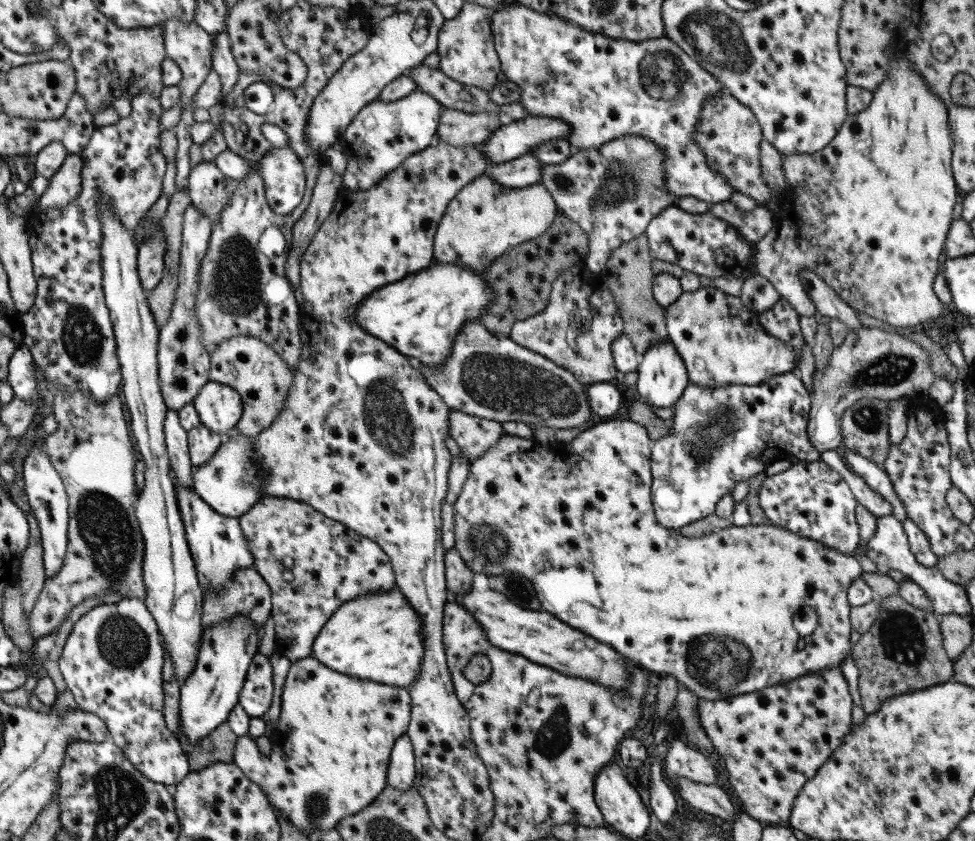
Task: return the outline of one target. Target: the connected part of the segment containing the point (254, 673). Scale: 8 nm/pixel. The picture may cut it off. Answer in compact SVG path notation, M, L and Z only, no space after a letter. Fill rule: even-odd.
M255 653L239 692L238 703L250 717L264 717L273 698L273 670L269 657Z

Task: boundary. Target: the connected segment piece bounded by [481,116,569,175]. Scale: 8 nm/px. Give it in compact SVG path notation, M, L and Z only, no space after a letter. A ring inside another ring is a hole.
M533 116L506 121L499 126L482 144L482 154L485 157L485 175L491 167L501 162L525 155L531 148L549 139L567 137L569 126L561 120L537 119Z

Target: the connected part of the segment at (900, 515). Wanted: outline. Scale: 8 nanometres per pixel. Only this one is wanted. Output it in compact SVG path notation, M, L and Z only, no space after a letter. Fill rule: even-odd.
M845 446L841 448L841 453L845 457L849 469L853 471L859 478L862 478L863 482L867 484L867 487L875 492L885 502L891 504L891 515L893 515L900 523L907 519L907 513L903 509L903 503L897 500L897 496L894 494L891 480L883 471L883 468L869 462L867 458L851 452Z

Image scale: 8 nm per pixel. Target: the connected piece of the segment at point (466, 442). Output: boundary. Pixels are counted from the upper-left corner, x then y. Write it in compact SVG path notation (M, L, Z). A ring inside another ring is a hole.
M448 410L448 431L449 436L453 438L459 452L472 461L497 444L497 440L504 435L502 424L496 421L486 420L464 414L463 412Z

